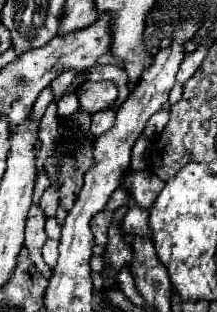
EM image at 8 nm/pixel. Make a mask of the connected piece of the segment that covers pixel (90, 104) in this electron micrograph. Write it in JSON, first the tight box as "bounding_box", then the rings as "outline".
{"bounding_box":[76,81,118,113],"outline":[[[86,81],[80,85],[80,89],[76,91],[78,101],[80,101],[80,109],[88,111],[88,113],[96,113],[96,111],[104,111],[116,105],[118,99],[118,91],[114,91],[116,85],[112,81]]]}

